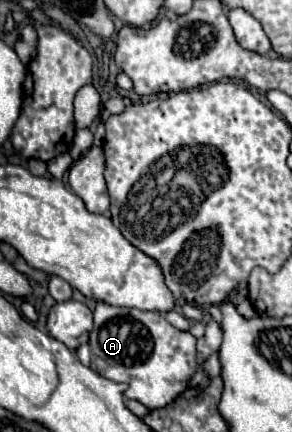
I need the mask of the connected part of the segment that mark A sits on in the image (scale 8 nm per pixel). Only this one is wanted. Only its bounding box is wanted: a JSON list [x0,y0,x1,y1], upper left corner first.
[77,302,197,410]

